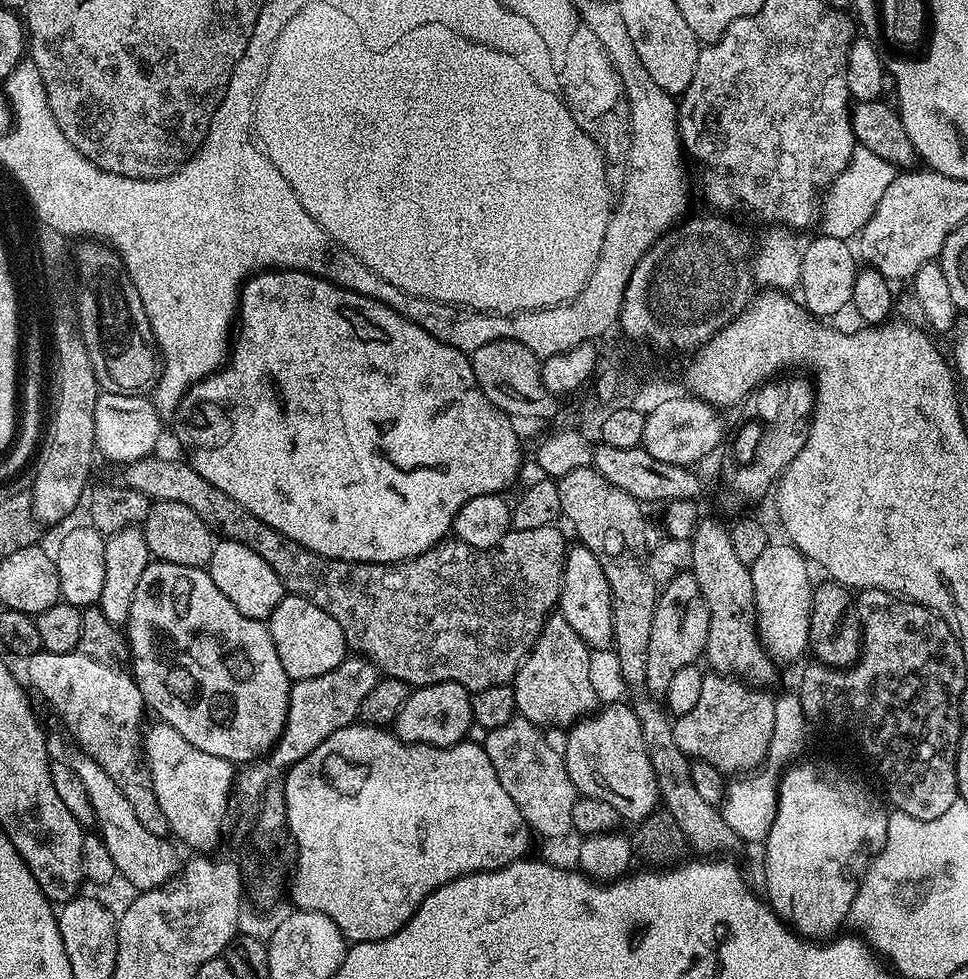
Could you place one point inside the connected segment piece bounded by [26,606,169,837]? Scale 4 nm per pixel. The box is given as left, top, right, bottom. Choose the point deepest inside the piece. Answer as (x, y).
(92, 688)

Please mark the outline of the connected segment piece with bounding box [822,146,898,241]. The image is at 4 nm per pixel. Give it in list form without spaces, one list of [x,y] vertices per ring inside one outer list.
[[[857,146],[852,151],[852,160],[846,166],[846,170],[842,170],[842,174],[838,174],[838,178],[834,178],[834,182],[828,185],[823,193],[823,235],[846,241],[859,237],[866,222],[870,222],[870,214],[874,214],[879,200],[882,199],[882,193],[886,191],[886,186],[894,182],[896,175],[898,175],[897,169],[890,162],[886,162],[886,158],[878,158],[878,154]]]

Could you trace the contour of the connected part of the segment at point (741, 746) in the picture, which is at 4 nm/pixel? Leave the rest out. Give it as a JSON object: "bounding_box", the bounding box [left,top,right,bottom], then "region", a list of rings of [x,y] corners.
{"bounding_box":[672,674,774,774],"region":[[[708,674],[702,682],[702,695],[694,710],[675,717],[672,729],[674,742],[678,742],[678,750],[682,750],[693,761],[710,762],[719,772],[725,774],[748,774],[759,769],[767,758],[770,738],[774,734],[773,693],[761,690],[731,674]]]}

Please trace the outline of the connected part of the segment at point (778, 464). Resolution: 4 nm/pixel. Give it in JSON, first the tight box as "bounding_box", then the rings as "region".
{"bounding_box":[720,374,815,508],"region":[[[804,374],[777,375],[742,401],[744,421],[732,440],[732,452],[726,453],[720,464],[726,507],[740,508],[744,500],[760,498],[767,492],[769,495],[770,489],[784,475],[785,468],[798,458],[798,450],[806,446],[815,406],[813,381]]]}

